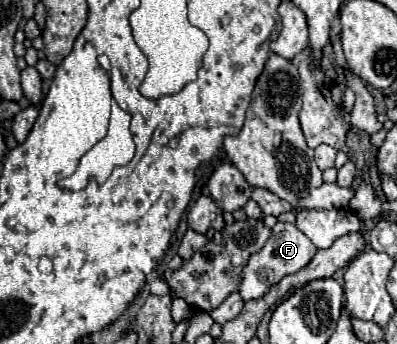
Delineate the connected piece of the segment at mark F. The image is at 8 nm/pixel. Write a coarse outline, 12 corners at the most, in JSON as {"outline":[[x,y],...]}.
{"outline":[[278,221],[248,259],[238,293],[260,299],[316,253],[296,225]]}

